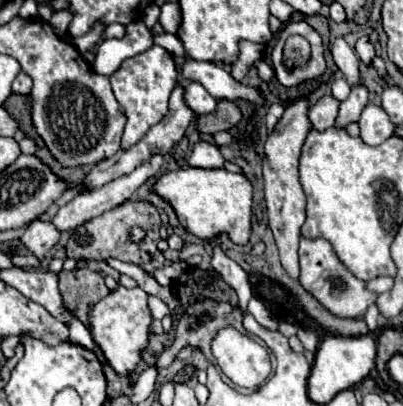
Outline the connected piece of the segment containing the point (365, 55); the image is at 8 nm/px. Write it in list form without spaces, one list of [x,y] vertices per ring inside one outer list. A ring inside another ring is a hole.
[[[361,37],[357,43],[355,43],[355,51],[357,51],[357,55],[359,55],[359,59],[363,61],[363,63],[371,63],[373,61],[373,57],[375,57],[375,45],[369,41],[369,37]]]

